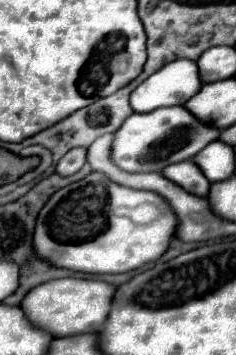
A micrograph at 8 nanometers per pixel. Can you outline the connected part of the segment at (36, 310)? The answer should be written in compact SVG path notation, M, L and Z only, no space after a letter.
M60 278L36 286L22 300L22 310L28 314L32 324L48 330L52 336L74 336L84 332L98 332L108 320L108 308L116 296L116 284L96 278Z

